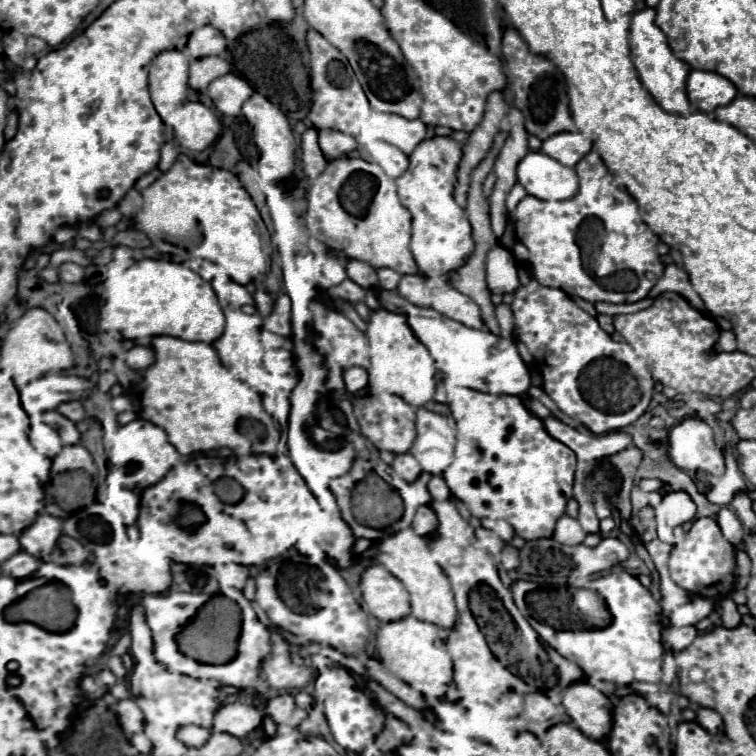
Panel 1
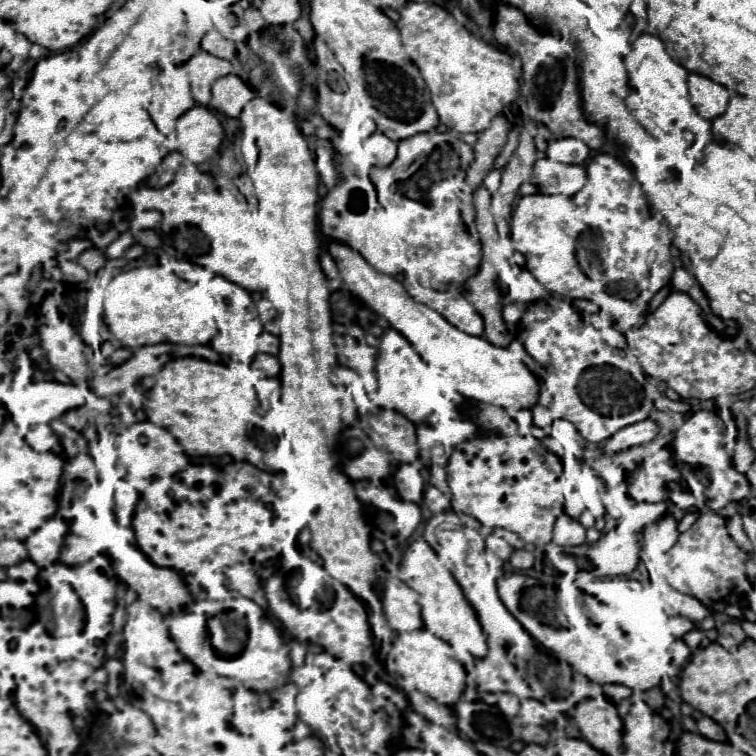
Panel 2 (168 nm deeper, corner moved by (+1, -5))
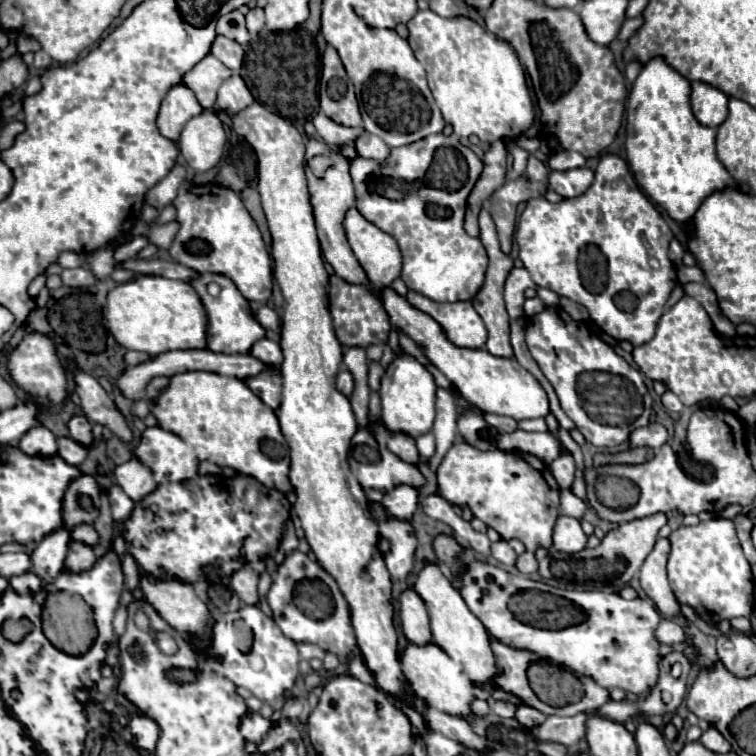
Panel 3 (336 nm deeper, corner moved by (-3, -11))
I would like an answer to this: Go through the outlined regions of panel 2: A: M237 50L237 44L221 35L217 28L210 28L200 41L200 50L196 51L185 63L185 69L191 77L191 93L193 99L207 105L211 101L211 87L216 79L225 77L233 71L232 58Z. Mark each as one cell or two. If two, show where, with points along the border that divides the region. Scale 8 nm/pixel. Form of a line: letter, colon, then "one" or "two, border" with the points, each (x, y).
A: two, border (200, 50), (205, 50), (221, 58), (227, 58), (230, 61)

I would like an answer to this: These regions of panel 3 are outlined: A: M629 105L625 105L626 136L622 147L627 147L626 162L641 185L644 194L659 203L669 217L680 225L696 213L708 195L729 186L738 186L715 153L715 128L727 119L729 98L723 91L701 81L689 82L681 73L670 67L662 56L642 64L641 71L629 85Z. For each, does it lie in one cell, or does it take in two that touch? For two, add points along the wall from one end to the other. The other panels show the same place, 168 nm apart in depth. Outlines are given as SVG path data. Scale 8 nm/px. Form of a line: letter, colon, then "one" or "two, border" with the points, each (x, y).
A: two, border (691, 82), (689, 95), (691, 110), (702, 124), (711, 126), (714, 129)

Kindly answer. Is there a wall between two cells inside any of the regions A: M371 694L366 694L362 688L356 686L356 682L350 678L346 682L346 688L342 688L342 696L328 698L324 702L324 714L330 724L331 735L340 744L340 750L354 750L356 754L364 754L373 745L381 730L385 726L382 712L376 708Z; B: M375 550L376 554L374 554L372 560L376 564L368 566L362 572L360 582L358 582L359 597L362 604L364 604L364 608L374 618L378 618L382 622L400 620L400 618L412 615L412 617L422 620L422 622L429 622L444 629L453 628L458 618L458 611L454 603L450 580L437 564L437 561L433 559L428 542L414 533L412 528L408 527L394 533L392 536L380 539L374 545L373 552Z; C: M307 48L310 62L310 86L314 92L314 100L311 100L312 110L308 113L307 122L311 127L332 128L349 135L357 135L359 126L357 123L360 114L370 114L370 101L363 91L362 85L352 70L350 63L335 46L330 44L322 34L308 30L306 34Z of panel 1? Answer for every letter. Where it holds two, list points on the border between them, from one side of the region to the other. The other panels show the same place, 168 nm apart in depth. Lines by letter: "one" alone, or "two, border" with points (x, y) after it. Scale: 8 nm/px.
A: one
B: two, border (376, 563), (384, 567), (401, 583), (408, 597), (411, 614)
C: one

